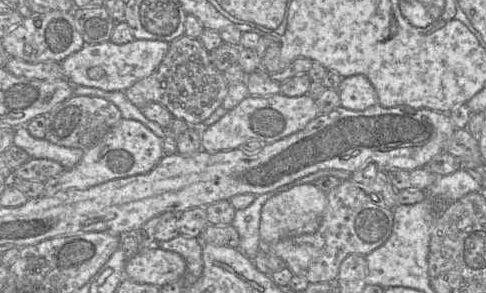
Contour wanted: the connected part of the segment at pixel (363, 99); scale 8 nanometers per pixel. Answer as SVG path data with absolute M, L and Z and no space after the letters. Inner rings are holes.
M352 75L342 79L338 87L341 106L351 110L366 110L379 104L372 83L364 75Z

